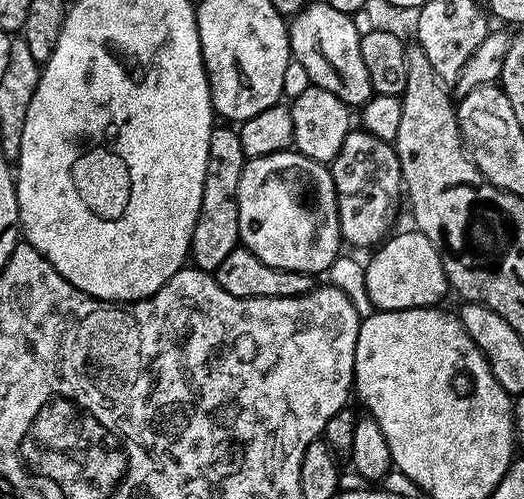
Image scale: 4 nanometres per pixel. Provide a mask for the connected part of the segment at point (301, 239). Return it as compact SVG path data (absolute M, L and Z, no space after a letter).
M286 151L248 158L239 179L237 202L240 244L271 267L324 274L342 252L333 174L302 153Z

